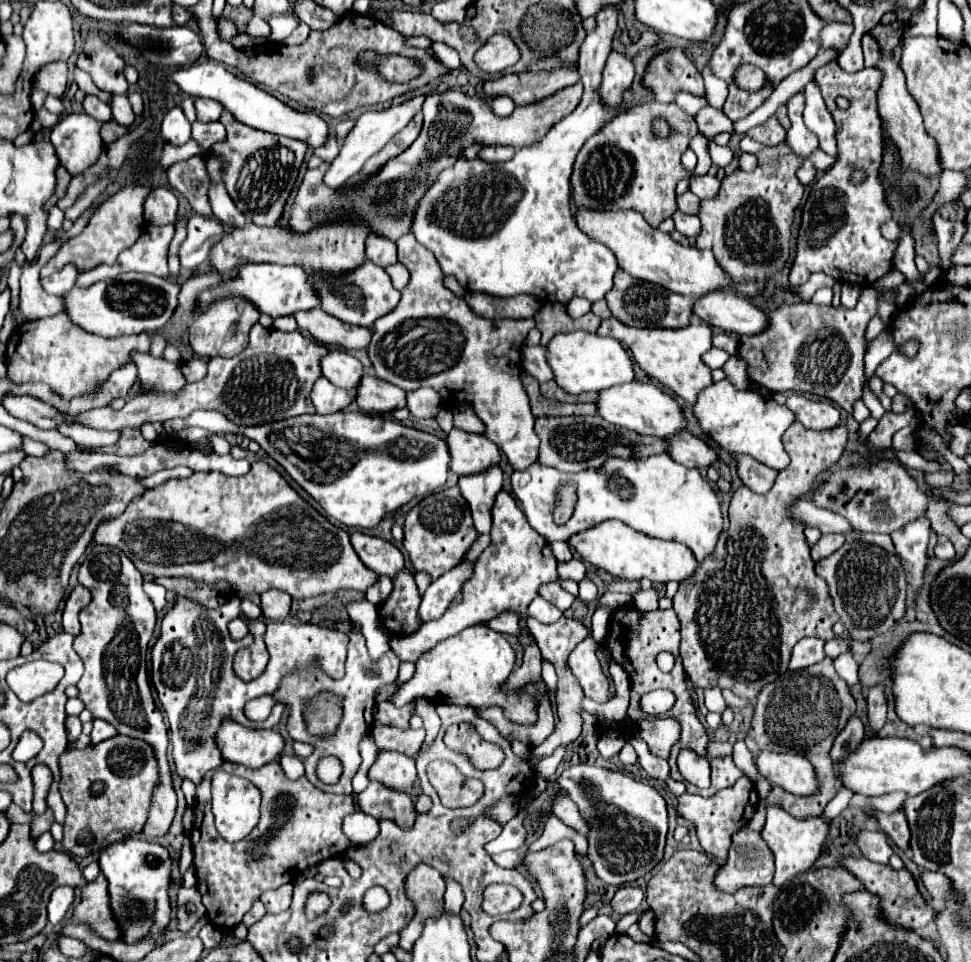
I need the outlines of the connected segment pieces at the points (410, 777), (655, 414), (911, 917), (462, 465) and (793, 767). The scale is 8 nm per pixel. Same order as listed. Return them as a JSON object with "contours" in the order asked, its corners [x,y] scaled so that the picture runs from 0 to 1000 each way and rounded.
{"contours":[[[[391,782],[387,792],[379,802],[381,811],[391,811],[398,817],[422,825],[428,815],[428,796],[426,788],[410,782]]],[[[649,397],[649,399],[630,401],[630,403],[618,407],[618,414],[614,420],[616,420],[616,430],[620,435],[624,435],[624,439],[653,447],[657,451],[692,455],[694,451],[700,451],[706,447],[706,432],[704,432],[700,420],[690,410],[686,410],[684,405],[680,405],[674,399]]],[[[873,890],[871,894],[867,894],[867,900],[871,904],[875,904],[884,915],[888,915],[888,919],[894,927],[900,927],[908,933],[908,946],[910,946],[910,952],[915,958],[931,963],[931,965],[939,965],[939,968],[945,972],[965,978],[966,968],[962,958],[965,948],[954,940],[954,936],[950,933],[950,929],[945,925],[941,911],[933,902],[921,904],[919,900],[902,898],[892,892],[882,892],[882,890]]],[[[465,445],[459,453],[463,468],[463,486],[472,493],[490,493],[515,480],[515,468],[501,453]]],[[[783,782],[779,786],[779,796],[797,817],[803,817],[818,827],[838,827],[842,823],[840,800],[824,784]]]]}

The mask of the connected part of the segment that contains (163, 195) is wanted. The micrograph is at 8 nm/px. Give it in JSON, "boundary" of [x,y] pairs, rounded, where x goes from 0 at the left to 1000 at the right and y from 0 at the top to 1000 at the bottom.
{"boundary":[[[159,195],[157,202],[150,206],[150,231],[167,235],[167,233],[179,233],[183,210],[181,210],[181,202],[173,195]]]}

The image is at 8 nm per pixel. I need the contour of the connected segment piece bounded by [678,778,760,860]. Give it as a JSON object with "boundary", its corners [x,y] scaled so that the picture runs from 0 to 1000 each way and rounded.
{"boundary":[[[762,809],[756,817],[746,819],[742,823],[737,823],[731,830],[723,830],[719,825],[702,825],[698,827],[698,848],[713,854],[717,861],[717,869],[719,875],[723,879],[723,884],[733,890],[735,894],[748,894],[750,890],[750,881],[754,877],[754,867],[760,865],[770,852],[766,850],[768,838],[772,836],[772,840],[777,840],[781,836],[781,823],[777,819],[777,813],[770,809]]]}

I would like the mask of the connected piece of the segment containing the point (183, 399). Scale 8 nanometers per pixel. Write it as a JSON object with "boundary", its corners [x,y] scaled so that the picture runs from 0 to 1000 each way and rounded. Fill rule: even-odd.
{"boundary":[[[262,337],[257,343],[255,362],[241,372],[216,372],[214,389],[206,397],[192,401],[187,410],[142,410],[134,414],[126,426],[115,426],[105,422],[101,426],[91,426],[80,432],[66,432],[56,426],[49,418],[35,412],[6,412],[2,422],[16,435],[27,437],[43,447],[60,445],[70,439],[84,439],[87,443],[99,447],[128,447],[146,445],[150,439],[169,439],[175,435],[192,435],[200,426],[222,426],[231,430],[245,443],[268,443],[274,439],[286,439],[309,430],[321,430],[323,422],[319,418],[319,407],[323,397],[332,391],[330,374],[338,368],[338,360],[313,351],[305,345],[288,345],[282,341],[272,341]],[[315,399],[317,399],[317,424],[315,424]]]}

